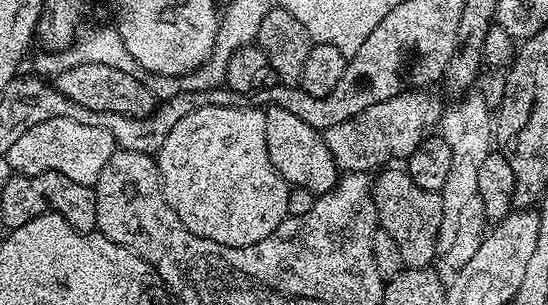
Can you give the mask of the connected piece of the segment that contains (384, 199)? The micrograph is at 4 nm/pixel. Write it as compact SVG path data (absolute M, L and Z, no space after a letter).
M393 168L382 169L373 178L373 199L380 229L385 230L387 236L395 240L395 244L399 244L399 252L403 255L406 267L432 267L437 258L439 226L443 224L443 200L440 193L419 188L419 184L411 180L408 169L389 169Z

